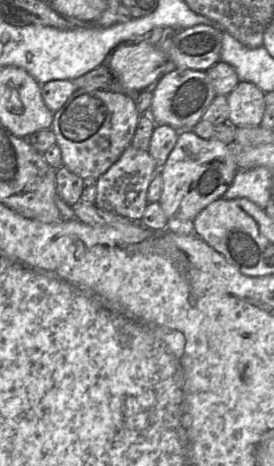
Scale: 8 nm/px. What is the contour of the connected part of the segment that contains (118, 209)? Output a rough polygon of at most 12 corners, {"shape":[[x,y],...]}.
{"shape":[[129,145],[97,179],[95,205],[140,221],[157,171]]}

